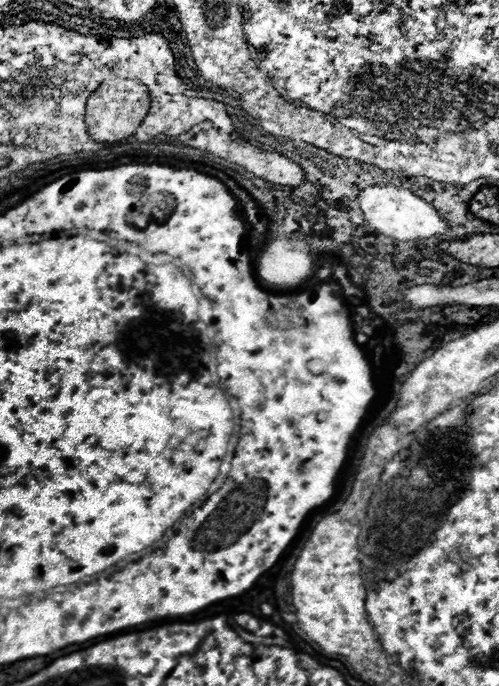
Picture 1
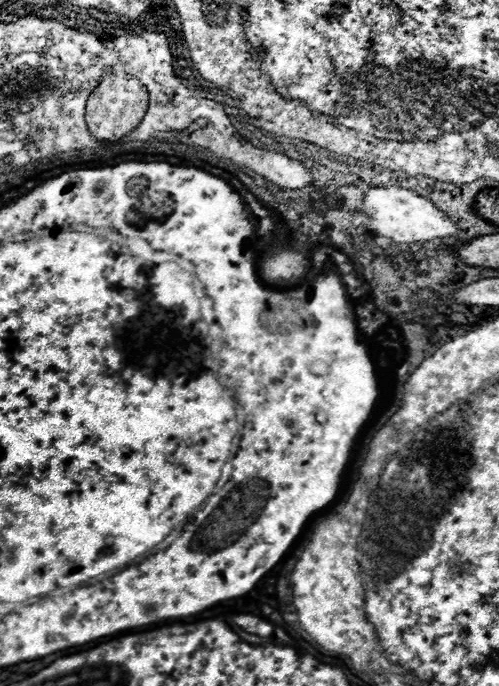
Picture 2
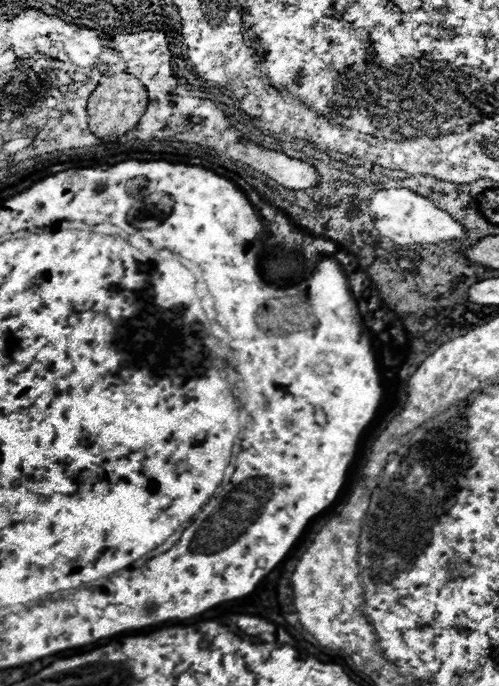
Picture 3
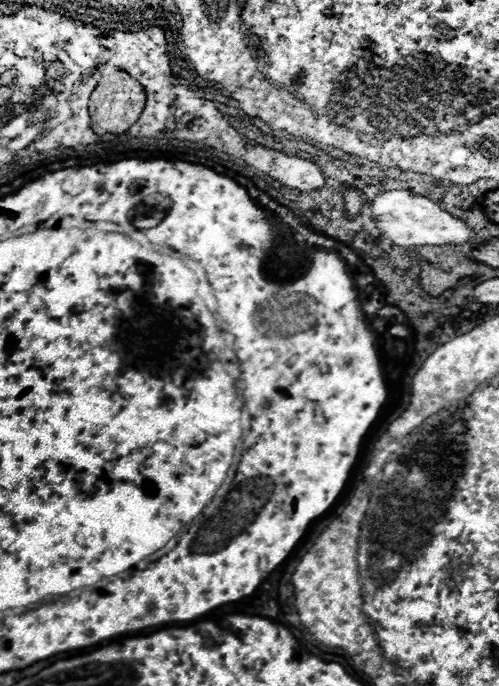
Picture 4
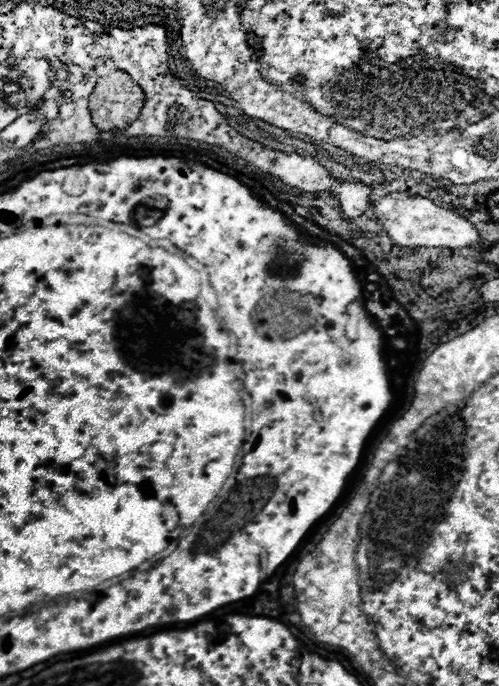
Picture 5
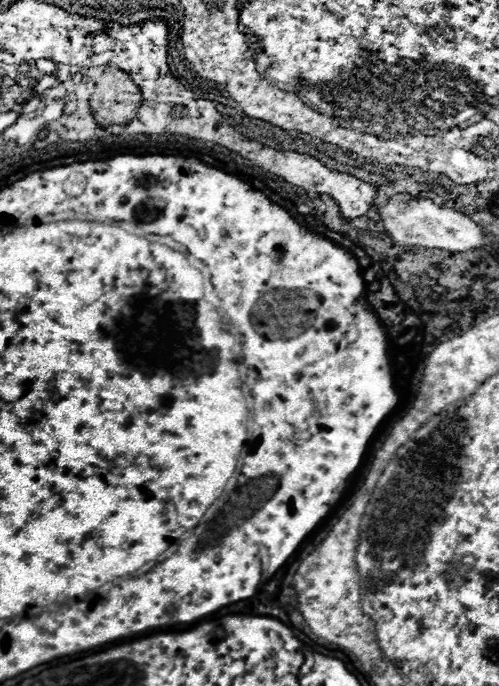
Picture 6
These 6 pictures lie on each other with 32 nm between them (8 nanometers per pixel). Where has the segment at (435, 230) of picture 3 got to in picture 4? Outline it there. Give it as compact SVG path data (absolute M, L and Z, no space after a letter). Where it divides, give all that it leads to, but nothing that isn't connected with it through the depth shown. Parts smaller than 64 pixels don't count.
M388 190L370 202L370 212L376 228L398 246L440 246L462 244L472 238L472 230L450 212L436 206L432 200L412 194L410 190Z

